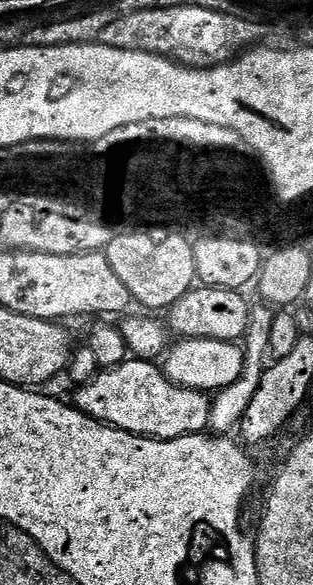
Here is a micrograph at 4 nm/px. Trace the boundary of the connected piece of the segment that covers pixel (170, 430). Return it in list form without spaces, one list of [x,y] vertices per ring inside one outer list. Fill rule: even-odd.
[[[128,358],[115,368],[105,368],[75,392],[74,407],[80,412],[125,430],[134,436],[150,440],[172,440],[182,436],[197,436],[210,429],[212,397],[192,388],[182,388],[169,380],[158,363]]]

